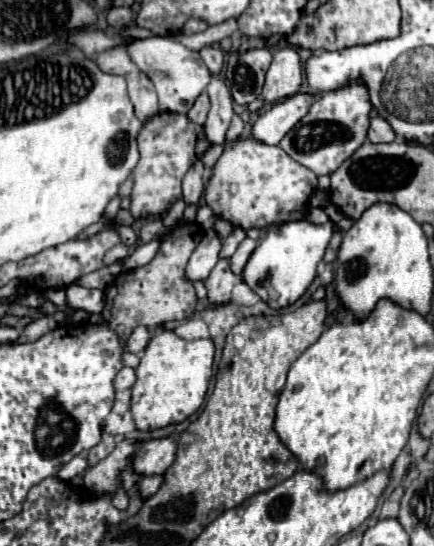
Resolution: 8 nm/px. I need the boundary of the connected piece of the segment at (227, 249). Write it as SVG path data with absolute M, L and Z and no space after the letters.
M236 227L224 241L222 241L222 251L220 251L220 257L222 259L230 259L232 253L236 251L236 247L240 245L240 241L246 237L246 231L242 231L240 227Z

